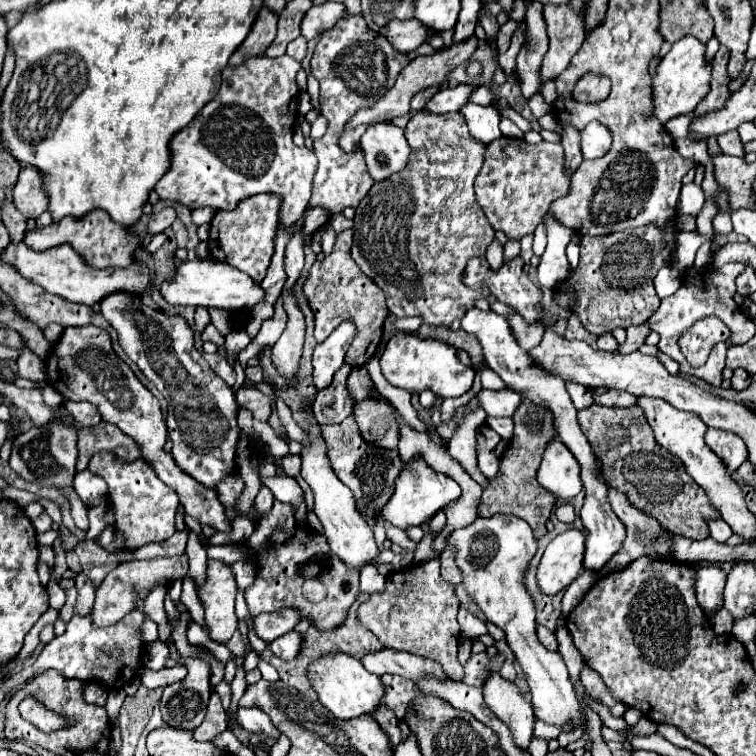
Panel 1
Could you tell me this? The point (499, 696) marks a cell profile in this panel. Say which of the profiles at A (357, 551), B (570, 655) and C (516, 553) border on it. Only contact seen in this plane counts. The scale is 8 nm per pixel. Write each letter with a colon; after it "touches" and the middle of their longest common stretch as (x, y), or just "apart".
A: apart
B: apart
C: touches (532, 708)

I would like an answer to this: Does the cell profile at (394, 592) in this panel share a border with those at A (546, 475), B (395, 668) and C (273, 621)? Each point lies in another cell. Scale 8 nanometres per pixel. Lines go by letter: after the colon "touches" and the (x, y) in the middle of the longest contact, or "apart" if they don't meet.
A: apart
B: touches (420, 656)
C: apart

